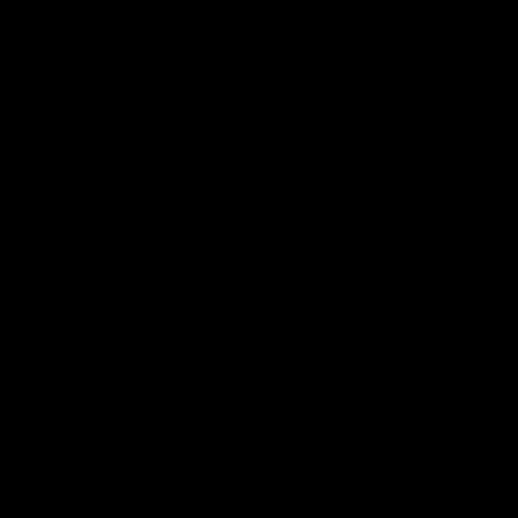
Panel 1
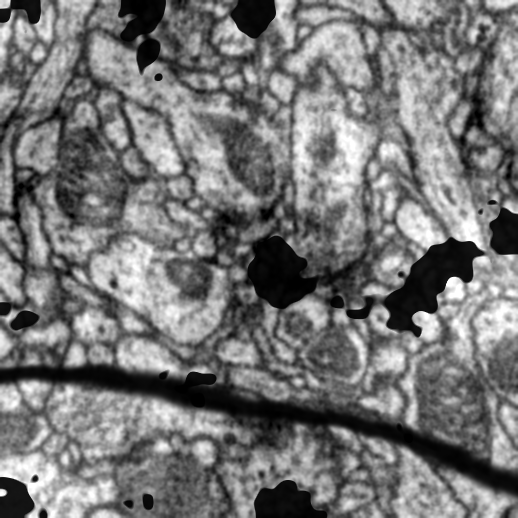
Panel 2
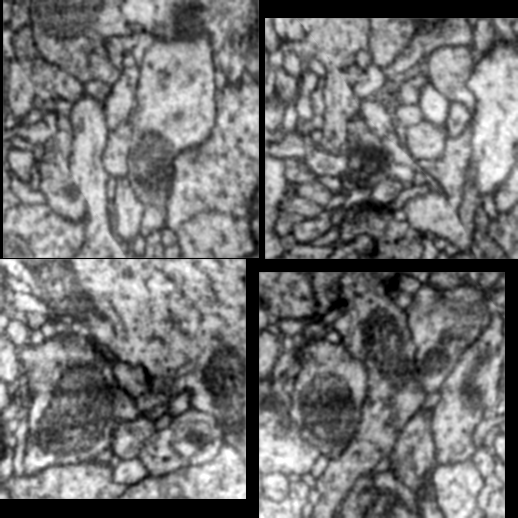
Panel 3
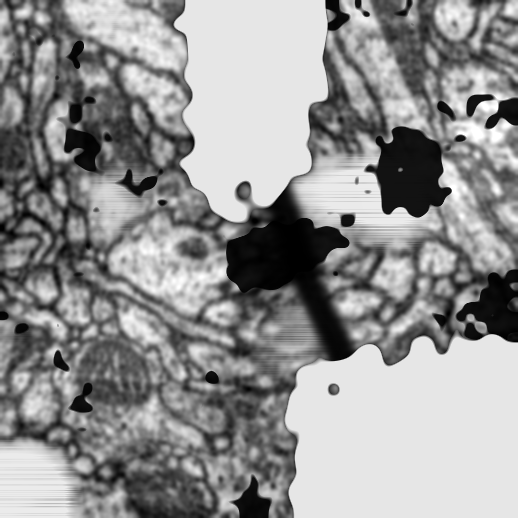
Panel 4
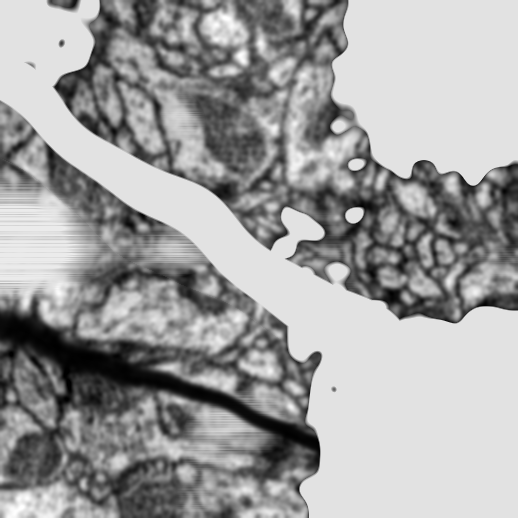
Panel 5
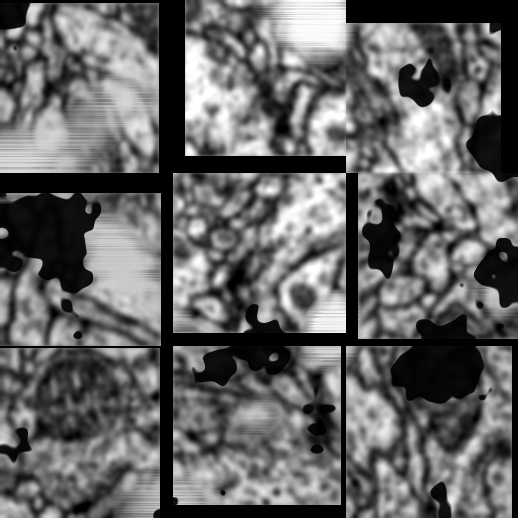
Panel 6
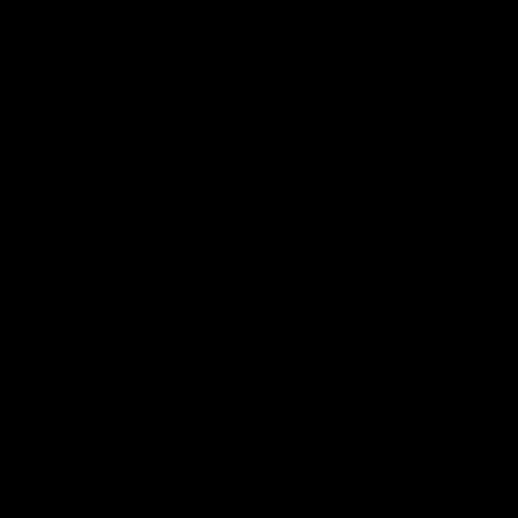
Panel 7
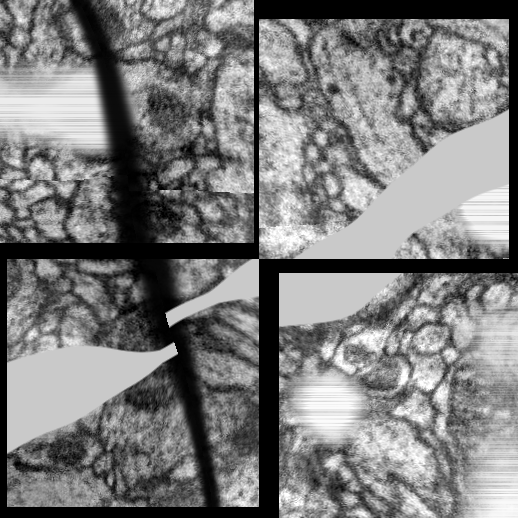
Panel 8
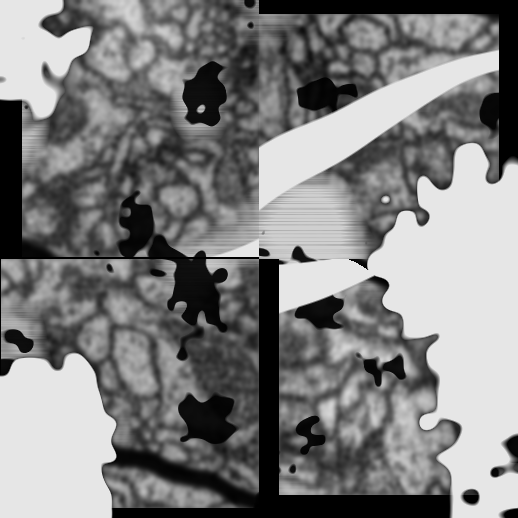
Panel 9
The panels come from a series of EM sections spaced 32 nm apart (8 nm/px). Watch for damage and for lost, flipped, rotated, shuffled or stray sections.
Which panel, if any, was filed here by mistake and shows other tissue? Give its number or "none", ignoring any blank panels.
3

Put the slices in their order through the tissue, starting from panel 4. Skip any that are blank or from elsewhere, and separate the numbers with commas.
4, 6, 8, 2, 5, 9

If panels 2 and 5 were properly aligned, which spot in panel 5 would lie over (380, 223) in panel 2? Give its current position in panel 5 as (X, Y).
(372, 192)

